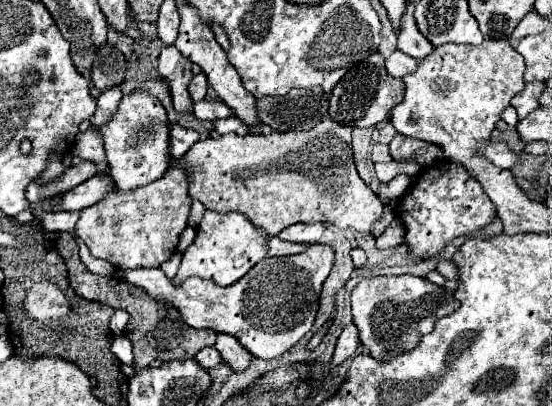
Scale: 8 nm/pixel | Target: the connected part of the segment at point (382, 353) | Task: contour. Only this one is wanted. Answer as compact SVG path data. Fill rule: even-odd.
M381 275L359 281L351 293L353 319L361 335L361 343L377 361L391 361L399 353L415 349L425 333L431 333L435 321L455 311L453 293L415 275ZM437 293L437 297L435 297ZM421 321L421 331L419 331Z

